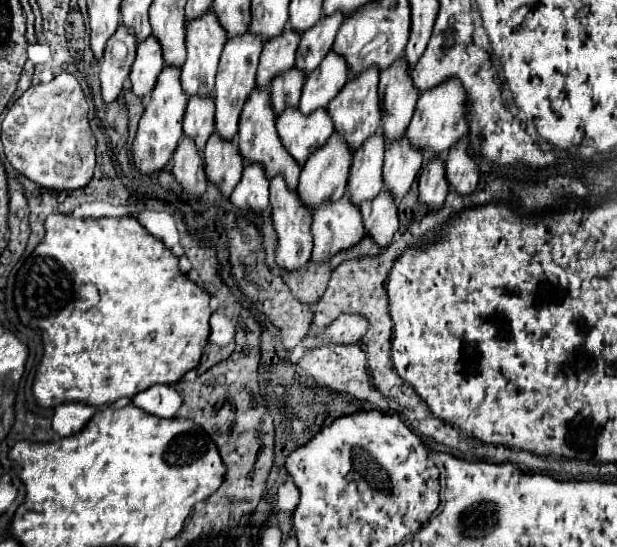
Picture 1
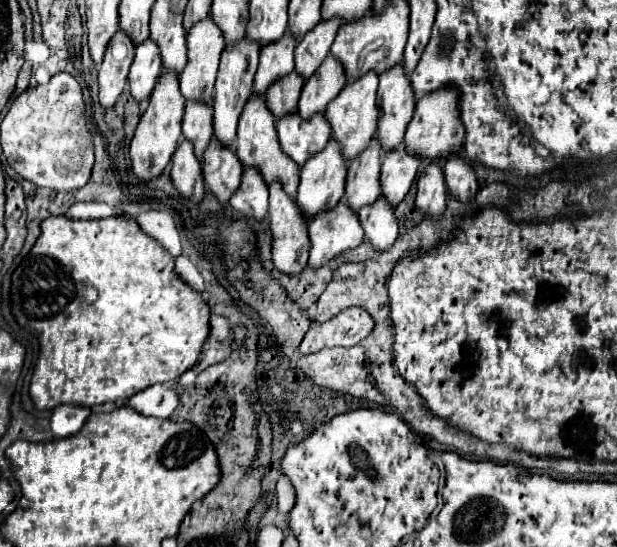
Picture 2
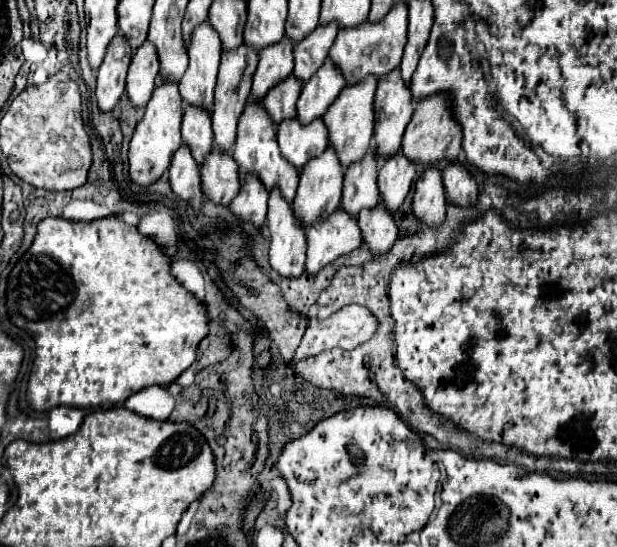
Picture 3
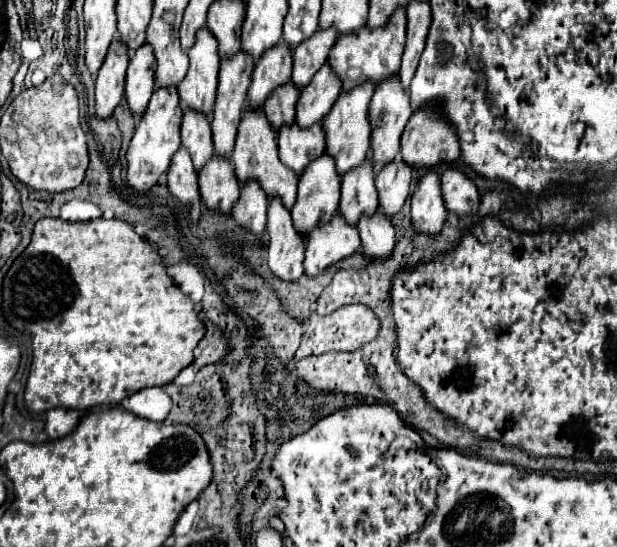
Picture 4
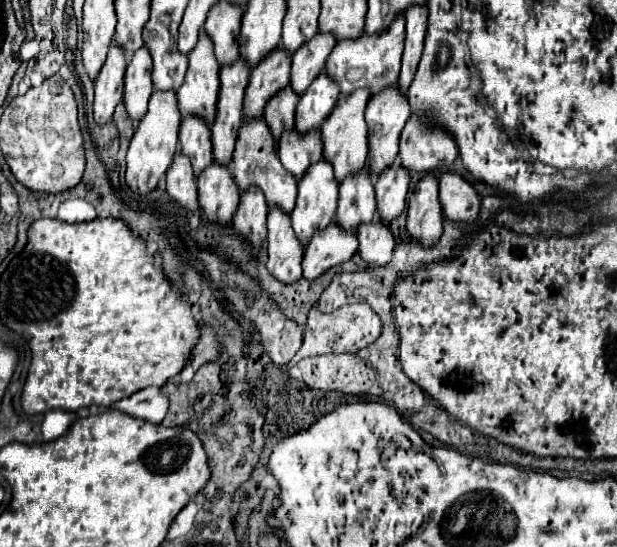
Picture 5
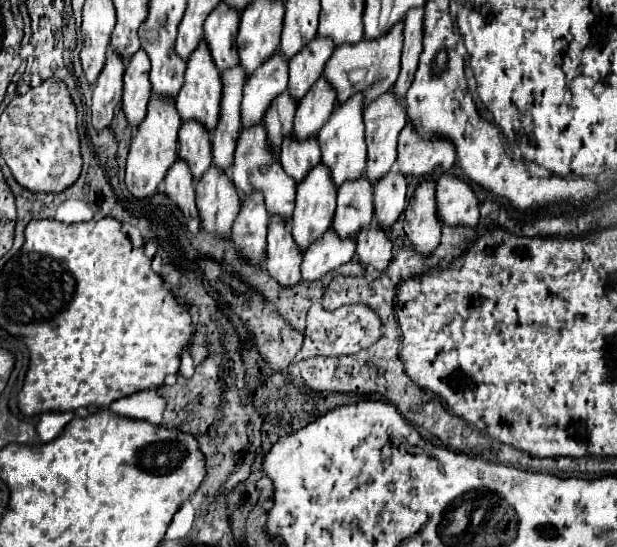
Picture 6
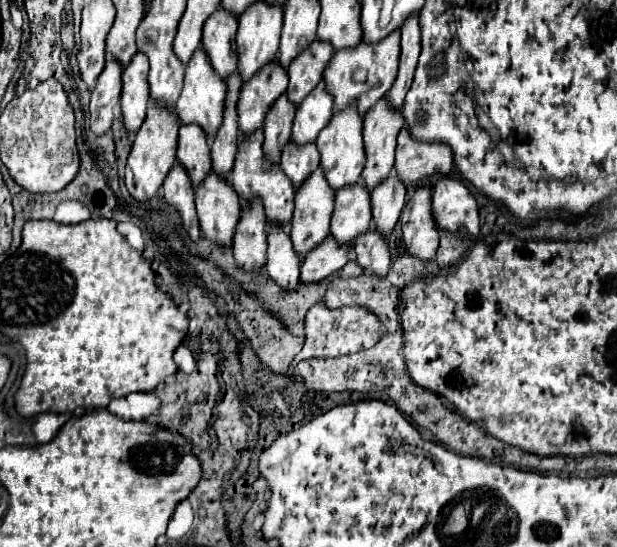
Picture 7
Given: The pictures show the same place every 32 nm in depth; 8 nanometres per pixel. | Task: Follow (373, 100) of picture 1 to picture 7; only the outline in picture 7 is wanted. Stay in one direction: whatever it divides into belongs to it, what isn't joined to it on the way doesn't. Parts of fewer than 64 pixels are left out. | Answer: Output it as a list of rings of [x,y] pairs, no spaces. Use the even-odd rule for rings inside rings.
[[[346,108],[344,112],[334,112],[328,126],[316,138],[316,146],[320,152],[320,170],[324,172],[328,184],[334,192],[340,188],[352,186],[360,180],[360,172],[364,168],[364,144],[362,144],[362,118],[356,108]]]

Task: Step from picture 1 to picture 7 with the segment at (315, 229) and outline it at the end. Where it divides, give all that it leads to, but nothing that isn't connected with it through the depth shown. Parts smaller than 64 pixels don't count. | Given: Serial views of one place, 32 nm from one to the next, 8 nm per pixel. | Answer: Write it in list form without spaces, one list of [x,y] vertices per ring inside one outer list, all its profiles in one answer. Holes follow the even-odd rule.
[[[328,236],[320,246],[316,246],[306,258],[300,268],[300,282],[302,284],[318,284],[320,280],[328,278],[330,274],[338,272],[348,262],[350,246],[340,246],[332,236]]]

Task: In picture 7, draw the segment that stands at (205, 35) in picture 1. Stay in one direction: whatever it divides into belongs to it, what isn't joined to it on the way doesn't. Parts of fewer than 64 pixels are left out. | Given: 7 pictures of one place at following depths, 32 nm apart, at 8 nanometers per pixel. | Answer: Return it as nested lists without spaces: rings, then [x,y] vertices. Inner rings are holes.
[[[196,50],[190,64],[186,66],[182,96],[176,104],[176,114],[178,114],[180,124],[198,124],[206,132],[208,138],[214,138],[216,132],[220,130],[222,120],[224,120],[226,96],[228,96],[228,88],[226,88],[224,80],[220,80],[216,76],[216,72],[212,70],[212,66],[208,64],[208,58],[204,56],[204,50]]]

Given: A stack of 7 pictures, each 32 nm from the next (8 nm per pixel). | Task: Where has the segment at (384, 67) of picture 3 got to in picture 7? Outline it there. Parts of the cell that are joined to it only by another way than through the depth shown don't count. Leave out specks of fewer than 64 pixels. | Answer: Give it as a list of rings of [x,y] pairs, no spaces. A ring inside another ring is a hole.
[[[400,30],[392,32],[392,36],[384,38],[380,44],[360,44],[358,48],[346,48],[344,52],[334,52],[326,72],[324,72],[324,82],[326,82],[326,92],[334,100],[334,110],[344,110],[348,106],[356,106],[360,116],[364,118],[364,112],[380,100],[388,88],[392,86],[396,72],[398,72],[398,56],[400,56]],[[354,74],[360,74],[362,80],[356,80]]]

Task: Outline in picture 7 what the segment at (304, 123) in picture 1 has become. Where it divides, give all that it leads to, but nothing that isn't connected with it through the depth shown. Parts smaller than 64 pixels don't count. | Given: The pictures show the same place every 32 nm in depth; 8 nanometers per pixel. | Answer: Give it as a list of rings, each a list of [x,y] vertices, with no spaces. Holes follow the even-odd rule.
[[[288,144],[282,152],[280,168],[290,178],[294,188],[300,188],[304,180],[308,180],[308,176],[318,168],[318,164],[320,164],[320,154],[316,150],[316,144],[306,144],[306,146]]]

